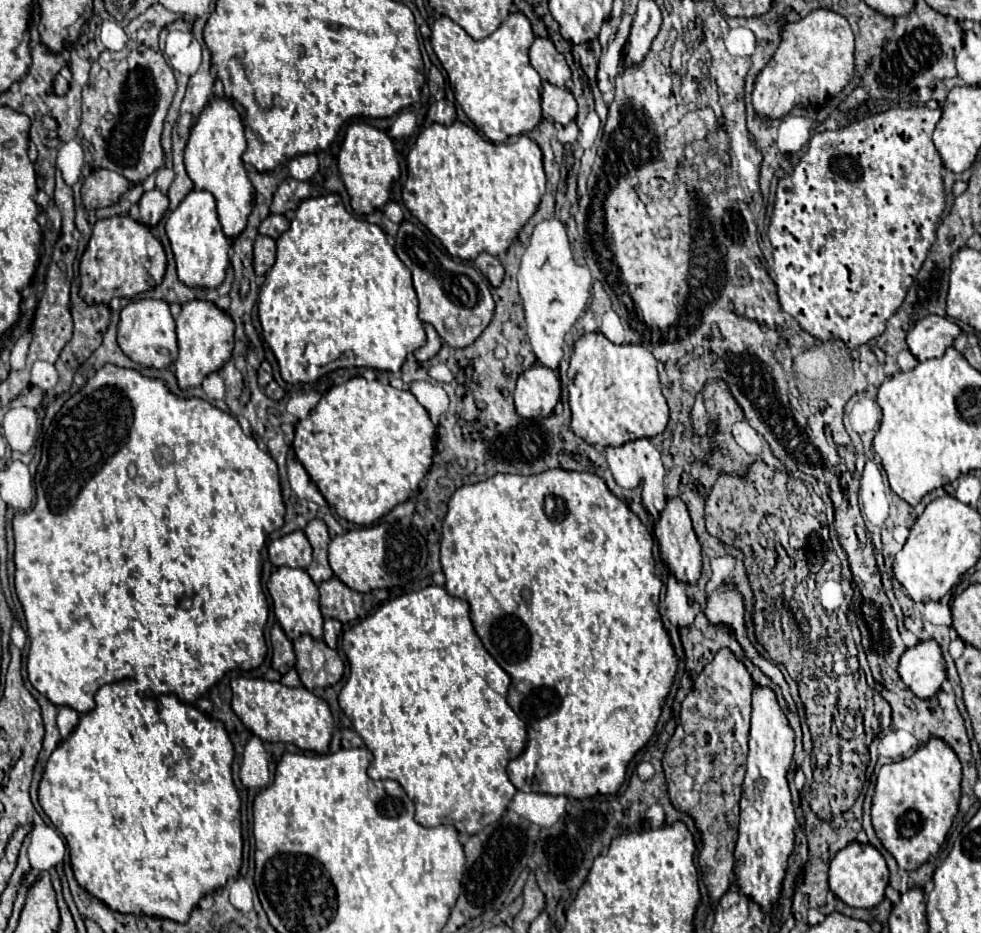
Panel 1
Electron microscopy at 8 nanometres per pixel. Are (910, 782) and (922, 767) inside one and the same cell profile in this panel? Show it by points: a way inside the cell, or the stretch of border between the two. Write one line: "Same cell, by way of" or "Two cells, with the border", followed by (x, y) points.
Same cell, by way of (921, 782), (928, 778)

